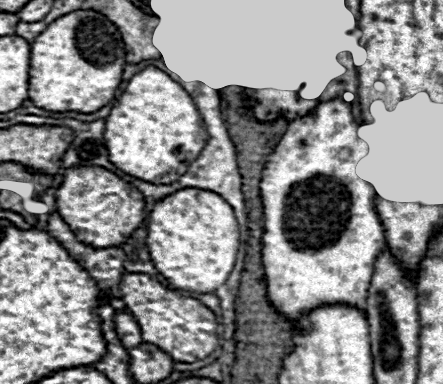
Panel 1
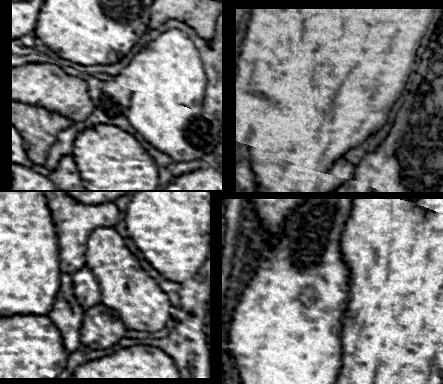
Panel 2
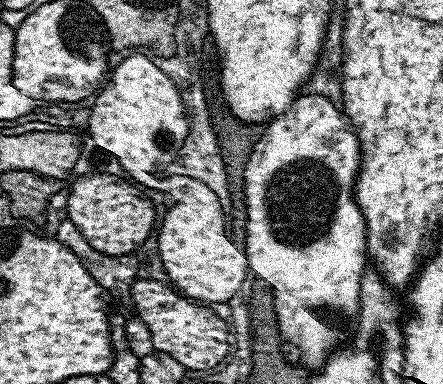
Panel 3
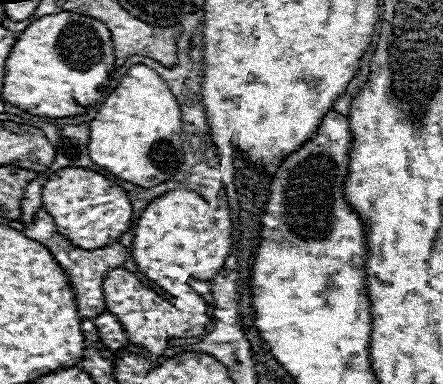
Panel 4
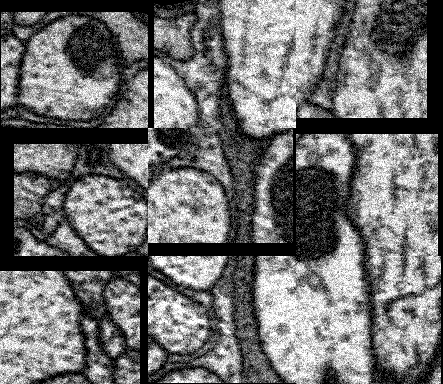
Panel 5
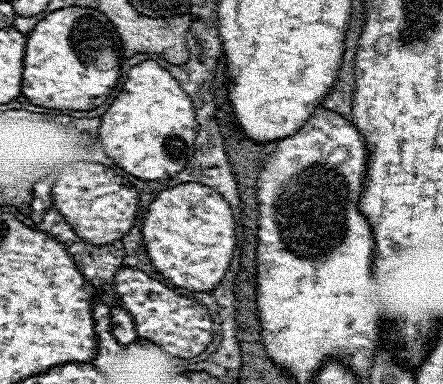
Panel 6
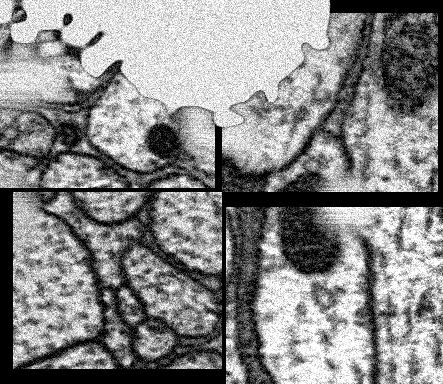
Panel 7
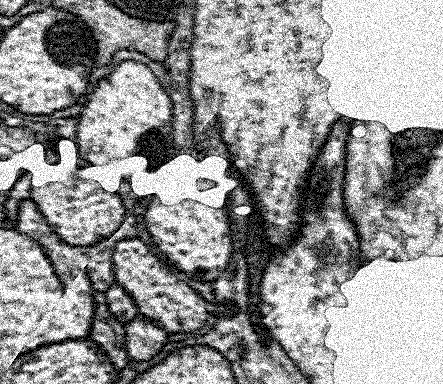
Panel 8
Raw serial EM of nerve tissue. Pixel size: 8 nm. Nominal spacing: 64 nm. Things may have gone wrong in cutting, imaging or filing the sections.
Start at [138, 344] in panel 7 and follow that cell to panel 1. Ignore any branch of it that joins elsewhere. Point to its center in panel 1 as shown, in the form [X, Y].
[149, 365]

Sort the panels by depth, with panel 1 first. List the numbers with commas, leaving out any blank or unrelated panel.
1, 3, 6, 5, 7, 4, 2, 8

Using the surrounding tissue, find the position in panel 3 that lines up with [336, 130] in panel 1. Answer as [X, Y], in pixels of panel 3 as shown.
[323, 120]

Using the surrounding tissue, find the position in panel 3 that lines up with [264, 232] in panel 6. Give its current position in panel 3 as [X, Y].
[251, 222]

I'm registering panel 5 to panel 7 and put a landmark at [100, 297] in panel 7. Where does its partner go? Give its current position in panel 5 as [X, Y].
[79, 327]

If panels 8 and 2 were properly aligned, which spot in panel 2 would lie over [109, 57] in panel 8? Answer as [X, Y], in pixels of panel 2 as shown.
[156, 20]

